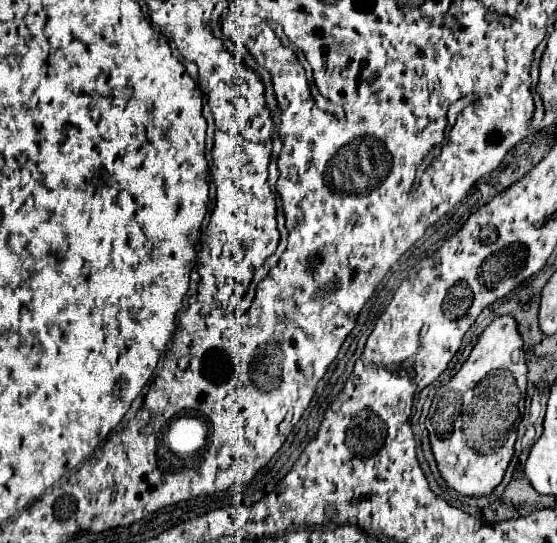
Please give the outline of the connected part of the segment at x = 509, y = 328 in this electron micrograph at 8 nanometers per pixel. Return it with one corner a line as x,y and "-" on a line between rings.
506,314
482,332
462,368
432,398
426,416
430,446
442,478
456,492
482,496
500,484
514,454
520,406
526,398
526,374
522,336
516,320

